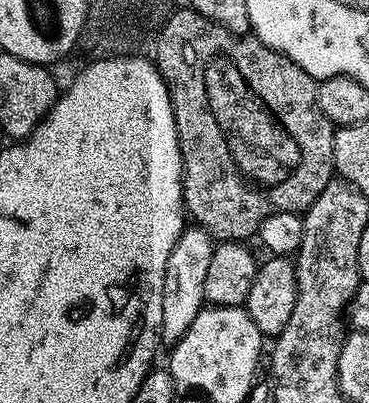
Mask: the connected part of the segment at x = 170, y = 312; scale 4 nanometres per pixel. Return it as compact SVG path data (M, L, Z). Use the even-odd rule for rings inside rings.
M201 227L183 228L176 247L168 255L168 267L164 271L164 307L162 308L161 340L167 343L179 341L184 331L192 325L192 319L204 308L204 274L214 254L215 242Z

